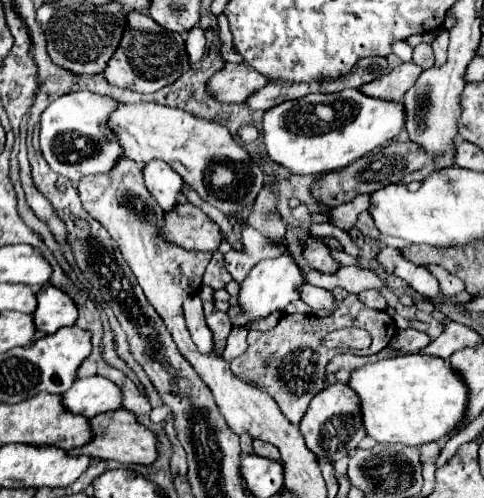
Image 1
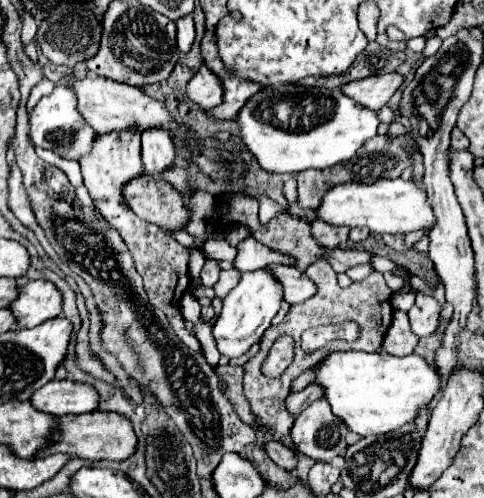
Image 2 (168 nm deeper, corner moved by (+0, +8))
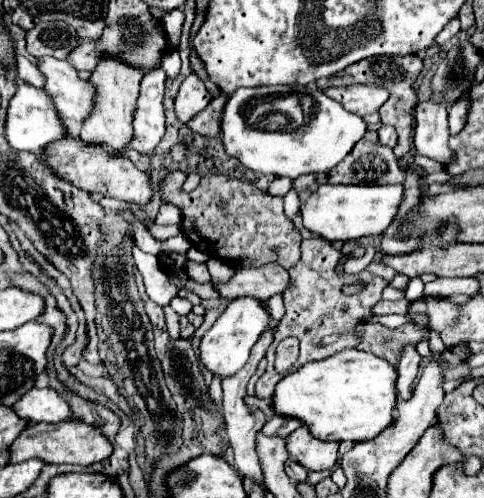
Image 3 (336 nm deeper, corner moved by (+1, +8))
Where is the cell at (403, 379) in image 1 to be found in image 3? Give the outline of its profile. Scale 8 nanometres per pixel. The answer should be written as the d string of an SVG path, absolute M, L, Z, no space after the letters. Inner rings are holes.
M343 350L335 356L329 356L319 362L309 362L301 366L297 372L287 374L275 388L273 394L273 412L281 416L299 418L303 424L309 426L311 434L319 440L333 440L333 442L363 442L373 440L393 424L393 410L397 406L397 368L391 366L387 360L371 356L369 352L361 350Z

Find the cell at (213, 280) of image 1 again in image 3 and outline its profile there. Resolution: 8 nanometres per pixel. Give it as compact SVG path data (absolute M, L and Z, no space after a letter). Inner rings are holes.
M189 262L187 268L185 268L185 272L187 272L187 276L189 276L191 280L195 280L195 282L209 282L209 280L211 280L211 276L209 276L205 264Z

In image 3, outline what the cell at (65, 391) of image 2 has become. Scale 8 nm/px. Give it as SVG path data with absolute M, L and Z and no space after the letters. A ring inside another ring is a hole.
M33 388L13 406L13 410L31 424L39 422L57 424L71 418L71 408L67 400L61 398L59 392L53 388Z

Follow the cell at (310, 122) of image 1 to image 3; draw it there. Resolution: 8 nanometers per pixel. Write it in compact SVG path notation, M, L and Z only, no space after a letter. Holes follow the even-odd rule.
M259 86L259 88L239 88L229 94L221 118L221 138L227 154L235 156L245 168L257 174L273 174L297 178L309 172L329 172L335 168L363 138L367 132L367 122L353 112L347 112L337 100L329 100L323 90L311 86Z

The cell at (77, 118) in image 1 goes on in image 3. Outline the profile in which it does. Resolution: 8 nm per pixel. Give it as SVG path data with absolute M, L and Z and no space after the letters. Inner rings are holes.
M21 82L17 88L17 94L9 102L5 134L11 148L37 152L37 150L47 148L47 144L53 144L55 140L61 140L63 136L67 136L69 130L67 130L65 120L59 116L51 96L47 96L47 92L43 89L31 86L29 82Z

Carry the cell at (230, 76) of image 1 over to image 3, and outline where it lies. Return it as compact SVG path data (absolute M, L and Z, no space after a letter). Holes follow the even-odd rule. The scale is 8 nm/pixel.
M191 72L183 80L183 84L179 88L179 94L175 98L175 114L181 122L187 122L195 114L205 110L209 102L211 102L211 94L207 92L201 78L195 72Z

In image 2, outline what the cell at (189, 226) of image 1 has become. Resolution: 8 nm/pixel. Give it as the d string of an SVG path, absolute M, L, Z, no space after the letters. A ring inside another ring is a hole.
M148 172L130 180L122 188L126 204L144 220L160 226L166 232L186 228L190 210L184 198L162 176L150 176Z

